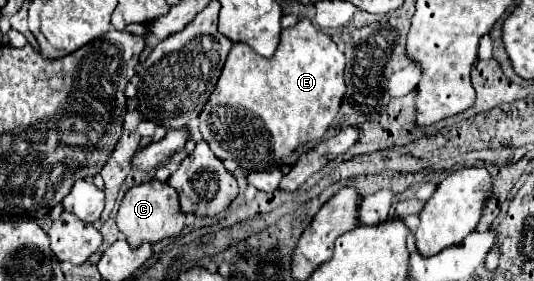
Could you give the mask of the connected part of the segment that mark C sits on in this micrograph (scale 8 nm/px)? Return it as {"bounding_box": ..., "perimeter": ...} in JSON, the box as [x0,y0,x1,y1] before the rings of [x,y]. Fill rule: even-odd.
{"bounding_box":[118,181,184,249],"perimeter":[[[150,181],[126,191],[118,209],[118,229],[124,233],[128,245],[138,249],[142,243],[158,243],[162,239],[176,237],[184,227],[184,213],[178,207],[178,195],[168,183]]]}

